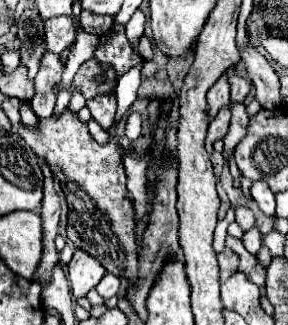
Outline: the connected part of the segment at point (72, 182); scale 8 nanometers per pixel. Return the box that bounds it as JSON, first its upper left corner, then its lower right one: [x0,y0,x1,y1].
[18,110,138,282]

